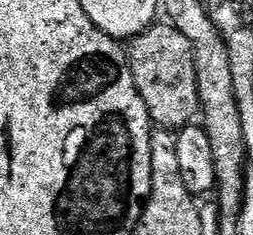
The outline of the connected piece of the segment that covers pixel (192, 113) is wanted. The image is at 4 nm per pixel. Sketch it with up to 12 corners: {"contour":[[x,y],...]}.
{"contour":[[171,23],[128,42],[135,87],[158,129],[201,112],[193,48]]}

